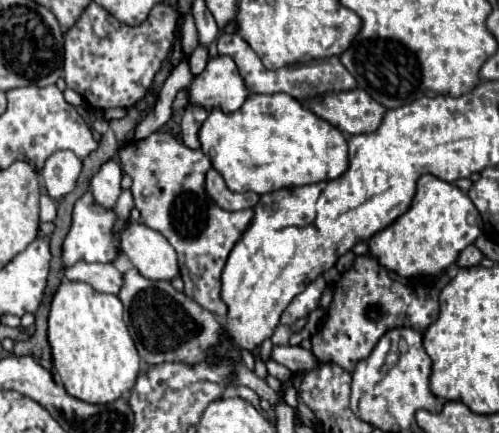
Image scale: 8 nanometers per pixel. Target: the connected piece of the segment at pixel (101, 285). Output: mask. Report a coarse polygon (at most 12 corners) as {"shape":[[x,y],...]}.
{"shape":[[79,261],[65,269],[69,281],[117,295],[123,273],[113,263]]}

